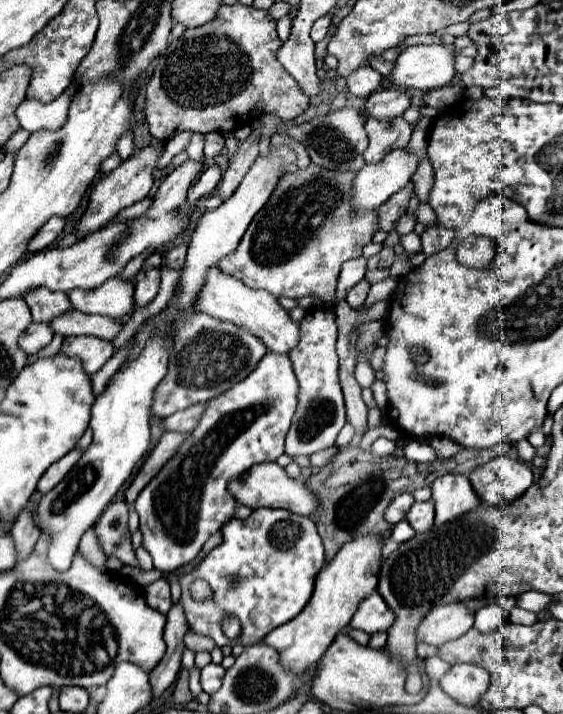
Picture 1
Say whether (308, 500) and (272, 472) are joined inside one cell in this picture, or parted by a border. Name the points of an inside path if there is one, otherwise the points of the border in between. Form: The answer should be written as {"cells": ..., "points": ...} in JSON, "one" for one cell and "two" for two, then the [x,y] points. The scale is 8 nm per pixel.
{"cells":"one","points":[[288,487]]}

